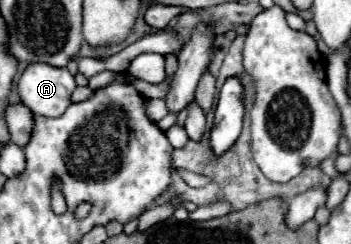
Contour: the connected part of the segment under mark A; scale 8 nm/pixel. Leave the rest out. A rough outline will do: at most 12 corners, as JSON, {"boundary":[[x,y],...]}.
{"boundary":[[30,63],[18,81],[22,103],[46,117],[70,105],[74,75]]}

